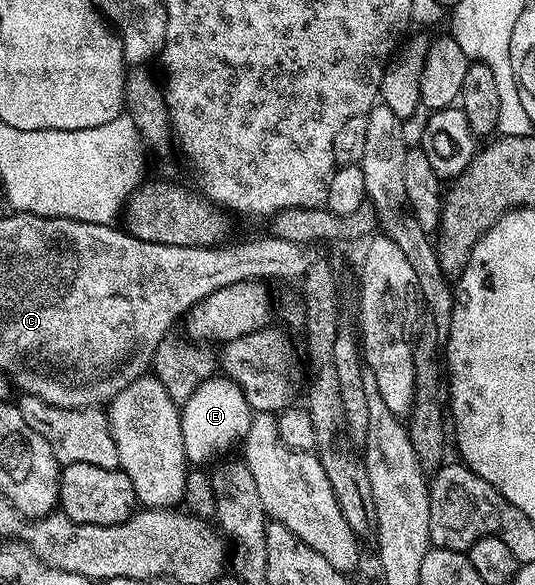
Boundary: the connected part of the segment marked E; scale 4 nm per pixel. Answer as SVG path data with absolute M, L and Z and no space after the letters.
M225 375L206 378L202 386L184 403L180 412L186 460L194 467L209 466L209 461L217 462L225 458L229 449L237 450L248 435L252 416L248 399L244 399L244 391L240 391L240 387Z

